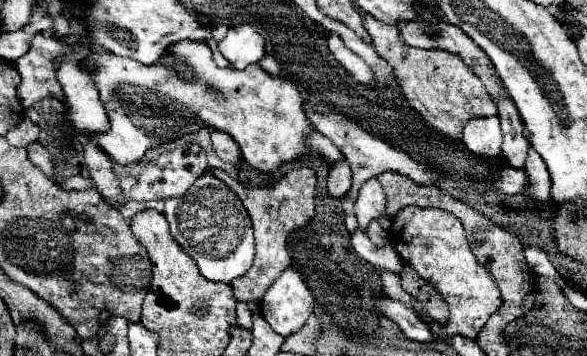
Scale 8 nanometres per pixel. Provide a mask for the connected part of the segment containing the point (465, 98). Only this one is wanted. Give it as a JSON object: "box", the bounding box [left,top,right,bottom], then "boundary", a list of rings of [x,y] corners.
{"box":[364,18,496,142],"boundary":[[[364,18],[364,28],[372,36],[376,54],[392,66],[408,104],[440,134],[462,142],[462,130],[466,122],[472,118],[496,116],[496,104],[492,98],[488,98],[488,94],[484,94],[484,88],[480,86],[476,74],[472,74],[472,70],[468,70],[468,66],[464,66],[456,54],[404,46],[398,36],[398,26],[384,26],[382,22],[376,22],[376,18]]]}

